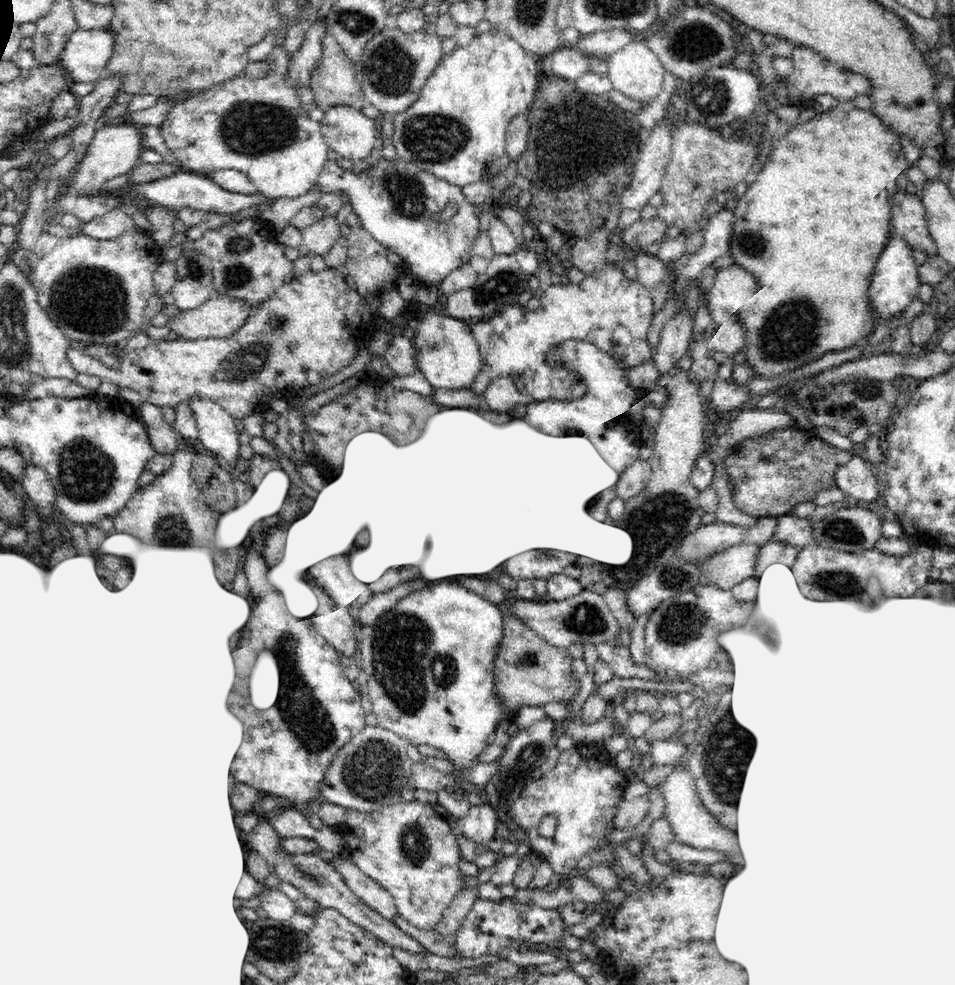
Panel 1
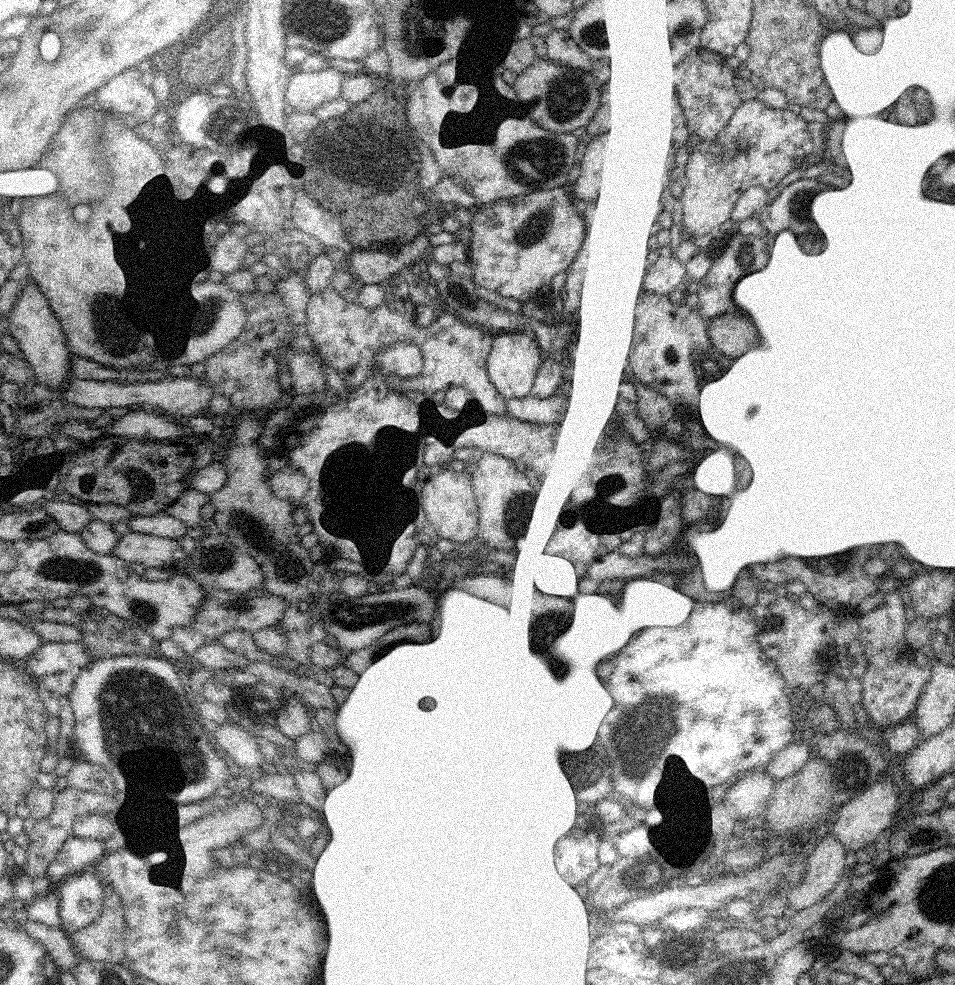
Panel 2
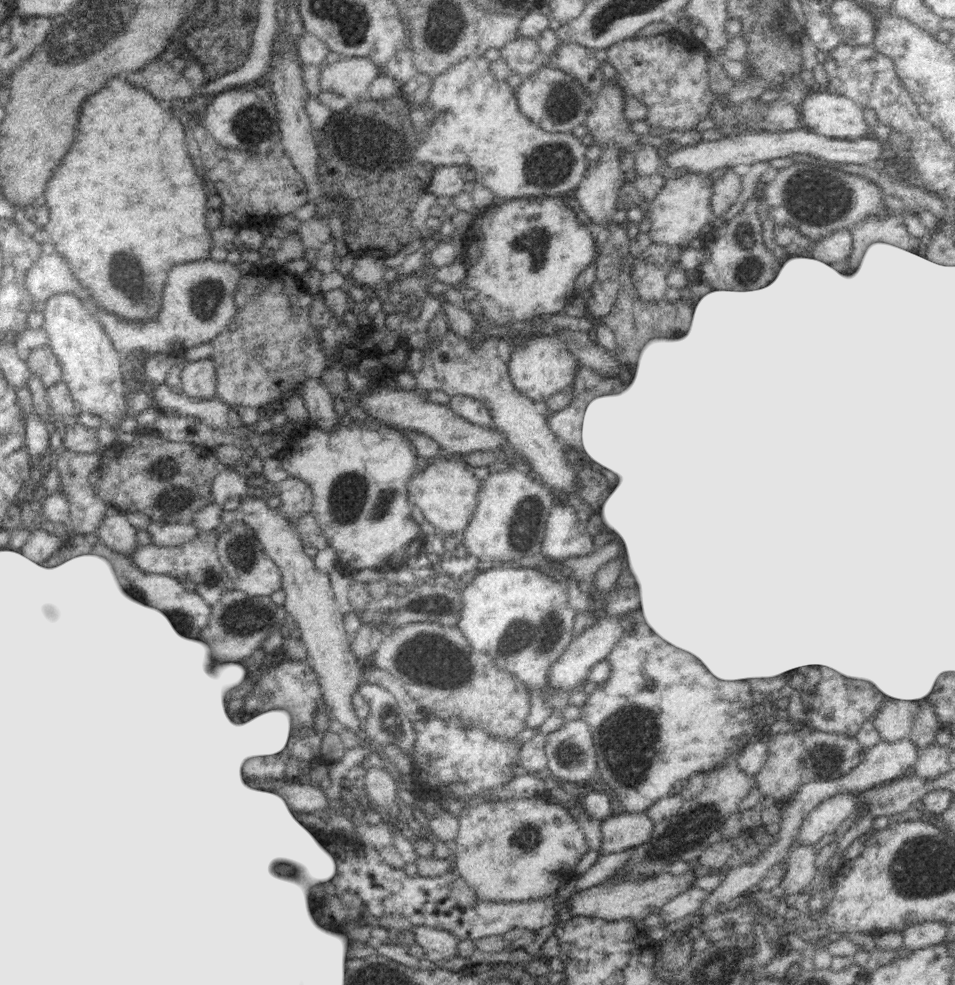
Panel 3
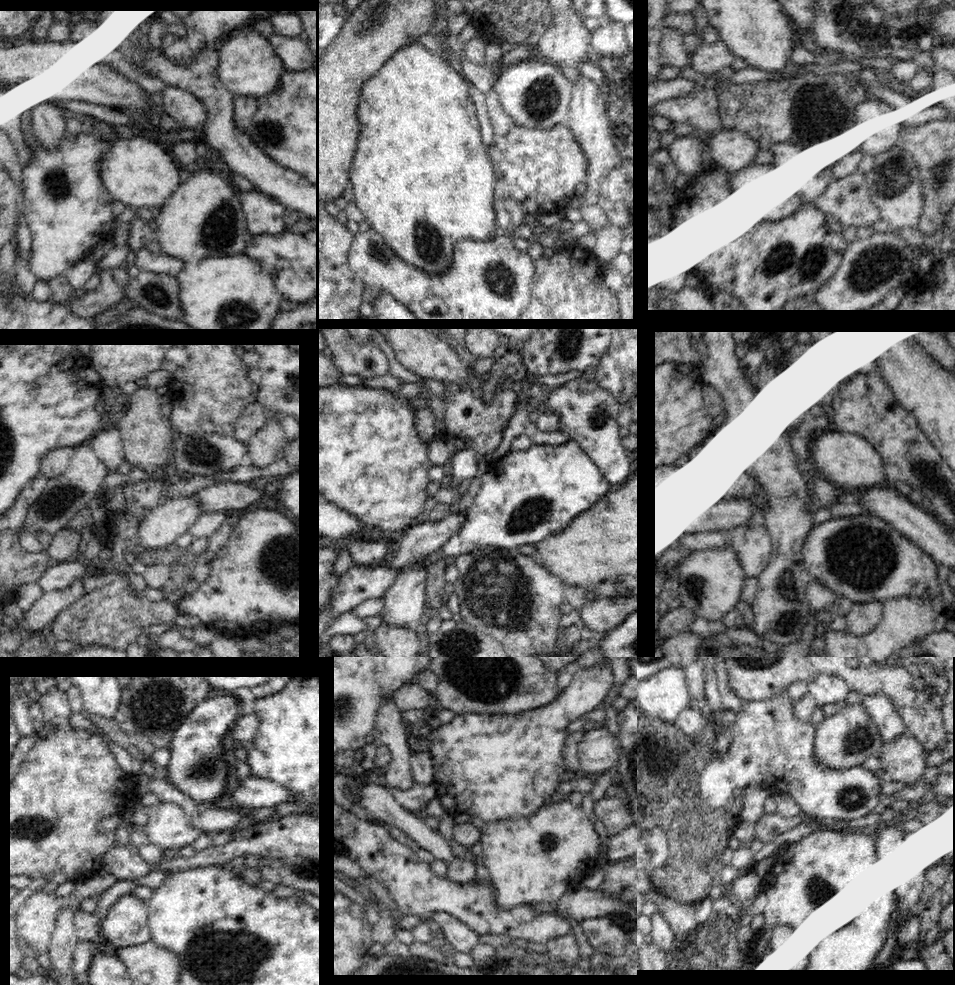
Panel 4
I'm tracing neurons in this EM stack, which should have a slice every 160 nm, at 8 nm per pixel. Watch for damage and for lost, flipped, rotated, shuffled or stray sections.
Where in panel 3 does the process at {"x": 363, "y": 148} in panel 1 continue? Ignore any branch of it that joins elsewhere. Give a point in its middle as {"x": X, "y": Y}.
{"x": 598, "y": 196}

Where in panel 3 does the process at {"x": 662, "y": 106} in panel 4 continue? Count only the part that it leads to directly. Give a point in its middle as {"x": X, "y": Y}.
{"x": 86, "y": 509}

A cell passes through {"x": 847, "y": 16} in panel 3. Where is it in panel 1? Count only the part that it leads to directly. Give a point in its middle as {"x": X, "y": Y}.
{"x": 86, "y": 54}

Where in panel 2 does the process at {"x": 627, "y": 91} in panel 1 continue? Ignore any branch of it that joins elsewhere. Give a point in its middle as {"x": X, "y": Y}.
{"x": 307, "y": 90}

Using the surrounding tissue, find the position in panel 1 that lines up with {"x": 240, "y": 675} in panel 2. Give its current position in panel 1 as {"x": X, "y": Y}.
{"x": 663, "y": 687}

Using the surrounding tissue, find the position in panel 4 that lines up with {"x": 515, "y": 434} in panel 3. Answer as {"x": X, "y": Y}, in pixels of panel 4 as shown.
{"x": 214, "y": 126}

